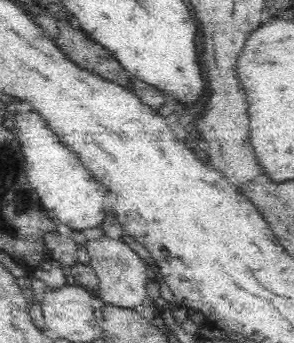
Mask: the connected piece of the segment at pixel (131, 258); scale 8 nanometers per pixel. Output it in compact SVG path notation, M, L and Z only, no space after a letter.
M103 235L98 240L88 241L84 248L89 254L92 270L99 279L97 297L101 298L104 304L140 310L147 303L147 272L149 269L121 238L116 240Z

